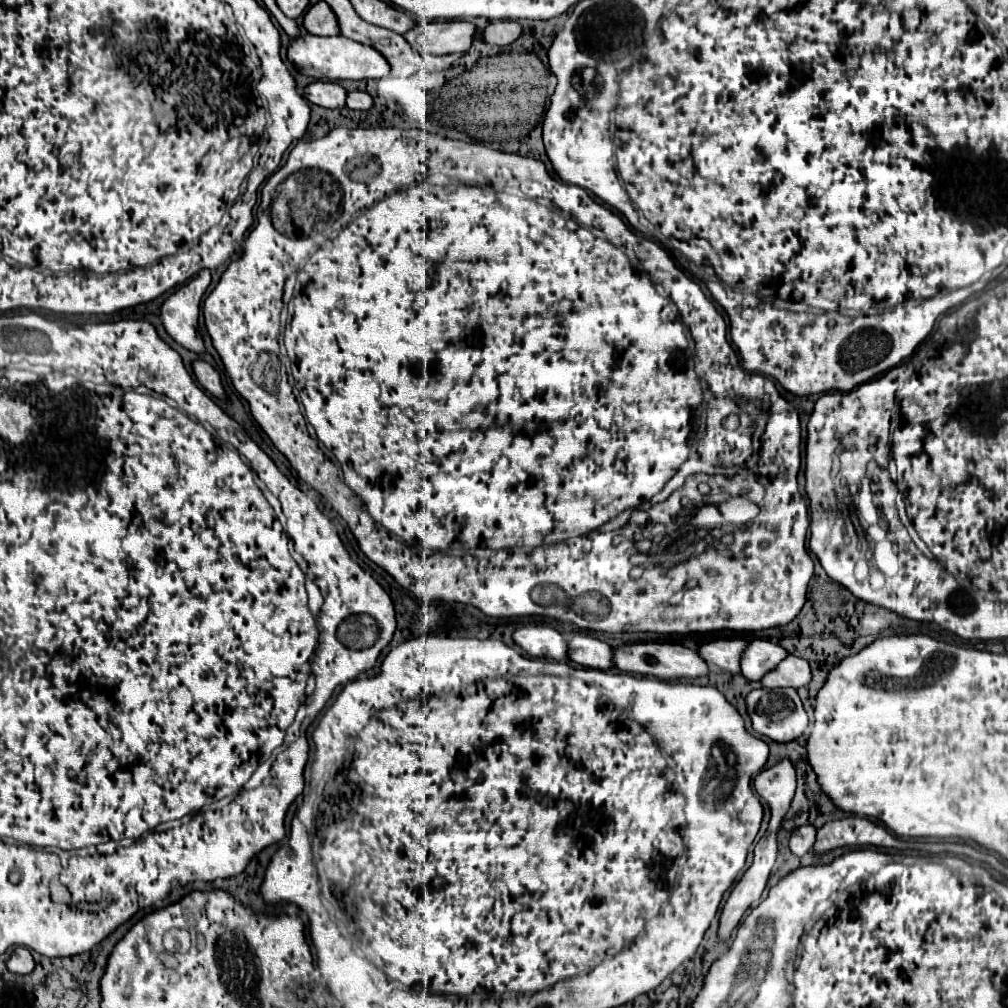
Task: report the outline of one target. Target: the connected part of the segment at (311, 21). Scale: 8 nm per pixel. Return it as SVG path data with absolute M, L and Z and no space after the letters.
M325 1L315 3L303 17L303 27L311 35L337 35L337 19L333 19L333 11Z

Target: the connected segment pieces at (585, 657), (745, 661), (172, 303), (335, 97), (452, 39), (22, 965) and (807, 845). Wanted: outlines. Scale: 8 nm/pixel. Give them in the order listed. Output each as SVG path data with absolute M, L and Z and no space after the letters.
M575 635L569 643L567 643L567 657L569 661L583 665L583 667L591 667L591 669L601 669L601 671L609 671L613 669L613 649L589 635Z
M753 639L741 655L741 675L749 681L759 681L761 675L775 669L777 663L781 663L785 657L787 651L783 647L763 639Z
M201 269L197 277L193 277L189 283L179 287L161 305L161 321L165 331L179 345L195 353L205 351L203 339L197 333L197 319L199 319L199 305L201 305L203 293L207 291L209 283L211 283L209 269Z
M315 81L315 83L309 83L309 85L303 89L303 97L305 97L309 103L315 103L315 105L319 105L319 107L341 109L341 107L345 107L347 91L345 91L339 83Z
M469 21L417 23L403 37L419 55L463 53L471 47L475 27Z
M17 947L17 949L11 953L9 961L7 961L7 969L9 969L11 973L19 973L19 975L31 973L33 967L35 967L35 961L33 961L29 949L25 949L25 947Z
M801 825L791 833L789 849L793 855L803 857L813 847L813 843L815 843L815 829L811 825Z

